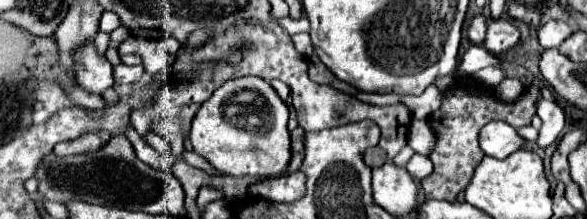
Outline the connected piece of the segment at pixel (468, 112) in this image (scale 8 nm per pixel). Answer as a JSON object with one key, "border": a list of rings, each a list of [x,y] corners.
{"border":[[[456,82],[456,86],[444,94],[440,110],[436,110],[428,120],[436,132],[436,148],[430,154],[430,160],[434,162],[434,172],[420,182],[424,192],[426,192],[426,198],[448,200],[448,202],[456,200],[458,192],[470,184],[476,166],[484,158],[480,146],[478,146],[480,130],[492,120],[504,120],[514,128],[530,124],[530,118],[536,114],[534,112],[534,100],[538,96],[540,96],[538,88],[530,86],[516,102],[502,102],[494,96],[478,98],[478,96],[470,94],[468,90],[464,90],[462,82]]]}

